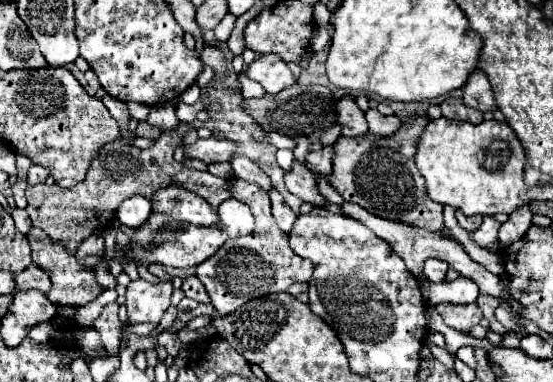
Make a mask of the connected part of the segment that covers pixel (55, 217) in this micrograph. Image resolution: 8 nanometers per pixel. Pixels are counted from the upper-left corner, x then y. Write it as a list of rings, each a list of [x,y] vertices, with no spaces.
[[[179,123],[175,129],[163,131],[157,143],[151,149],[143,149],[143,151],[133,145],[125,145],[123,139],[117,139],[115,143],[107,143],[107,147],[103,147],[103,151],[95,155],[85,179],[75,187],[71,189],[61,189],[57,185],[45,187],[45,183],[29,187],[25,191],[25,197],[27,197],[27,213],[33,225],[47,231],[47,235],[55,239],[55,243],[59,243],[65,251],[77,253],[77,247],[85,237],[93,233],[101,233],[109,227],[105,223],[113,221],[113,215],[121,205],[121,201],[125,201],[131,195],[151,197],[151,193],[157,187],[165,187],[171,181],[177,181],[185,189],[205,197],[217,209],[221,201],[231,197],[231,191],[227,191],[229,181],[215,177],[207,171],[185,169],[179,161],[175,161],[174,151],[182,141],[183,135],[187,135],[189,131],[193,131],[193,125]]]

